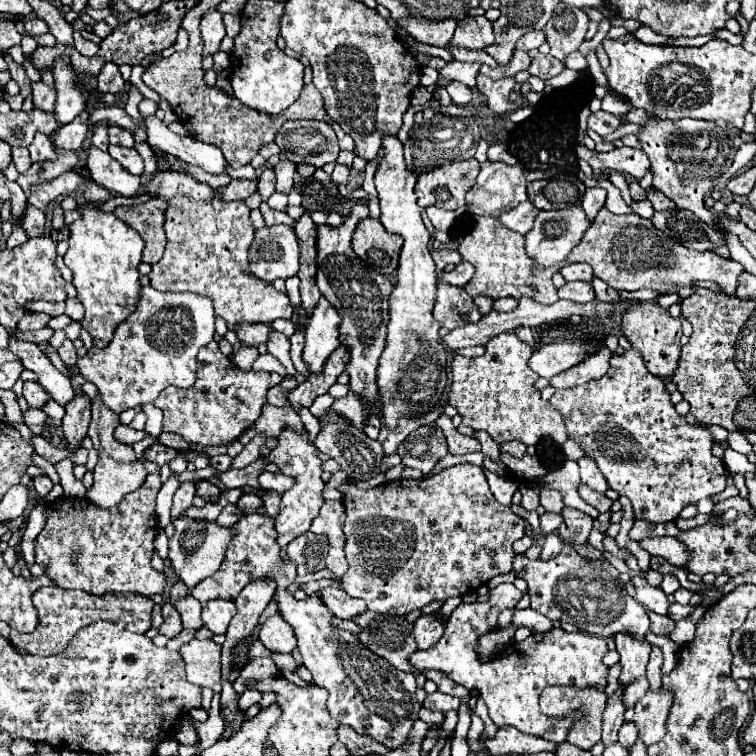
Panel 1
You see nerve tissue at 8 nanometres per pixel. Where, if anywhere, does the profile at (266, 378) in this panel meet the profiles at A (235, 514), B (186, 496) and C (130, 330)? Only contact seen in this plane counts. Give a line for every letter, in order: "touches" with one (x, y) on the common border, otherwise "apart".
A: apart
B: apart
C: touches (195, 375)

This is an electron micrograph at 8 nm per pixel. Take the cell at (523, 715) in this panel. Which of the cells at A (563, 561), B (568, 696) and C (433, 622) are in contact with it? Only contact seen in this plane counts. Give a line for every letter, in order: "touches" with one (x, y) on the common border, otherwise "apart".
A: touches (592, 634)
B: touches (562, 685)
C: touches (438, 639)

